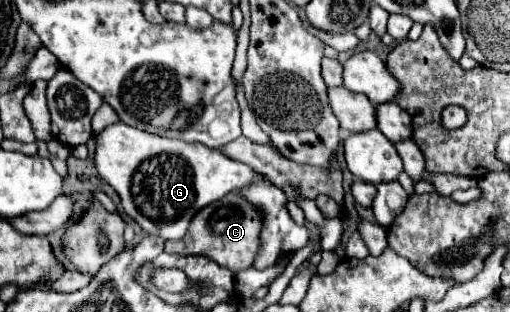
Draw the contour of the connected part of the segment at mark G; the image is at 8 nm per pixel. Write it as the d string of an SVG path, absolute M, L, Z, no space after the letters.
M117 122L107 126L105 132L97 136L97 152L95 166L99 176L119 194L123 210L147 232L165 240L181 240L187 232L191 218L211 202L221 200L225 194L235 192L237 188L249 184L257 172L243 162L227 158L221 150L207 148L203 144L189 144L177 138L165 138L157 134L143 132L125 122Z

